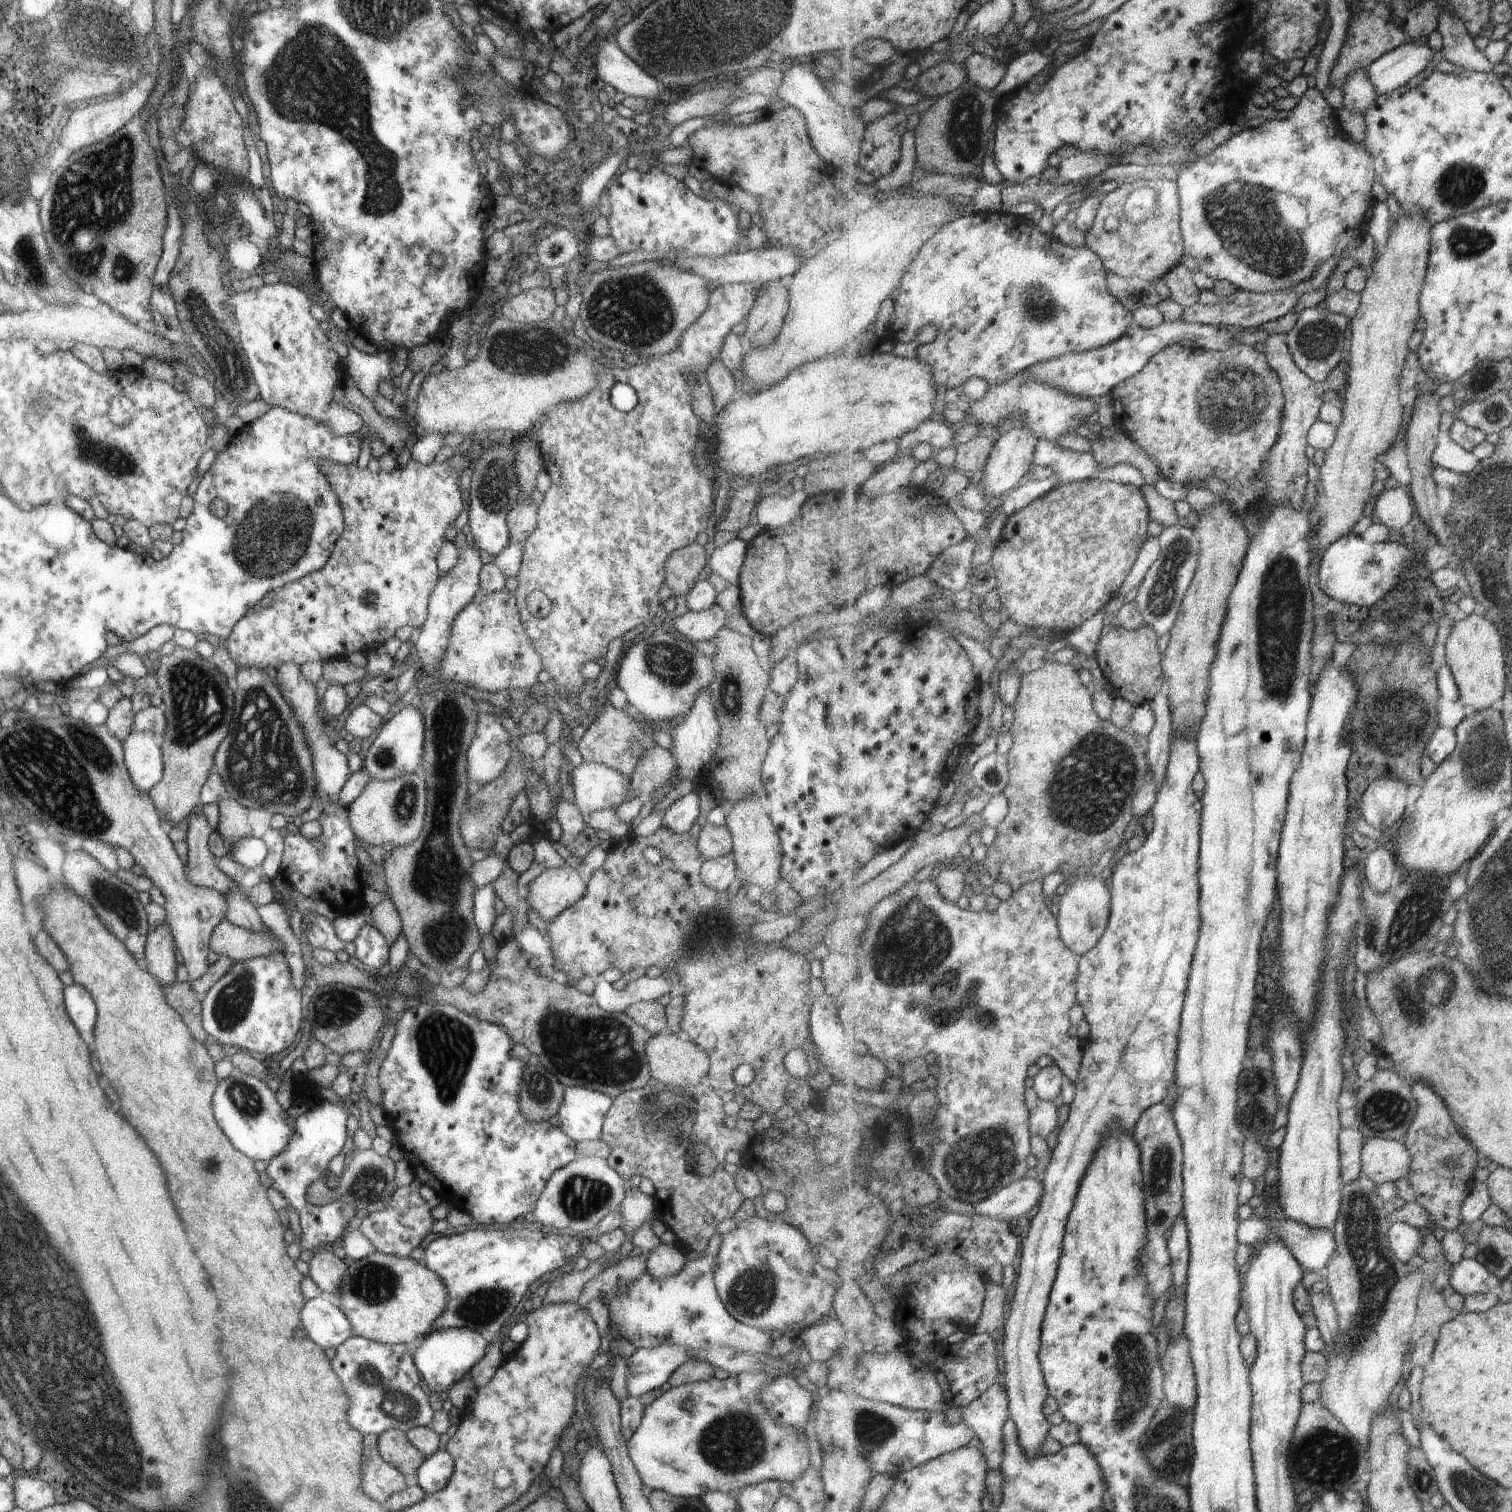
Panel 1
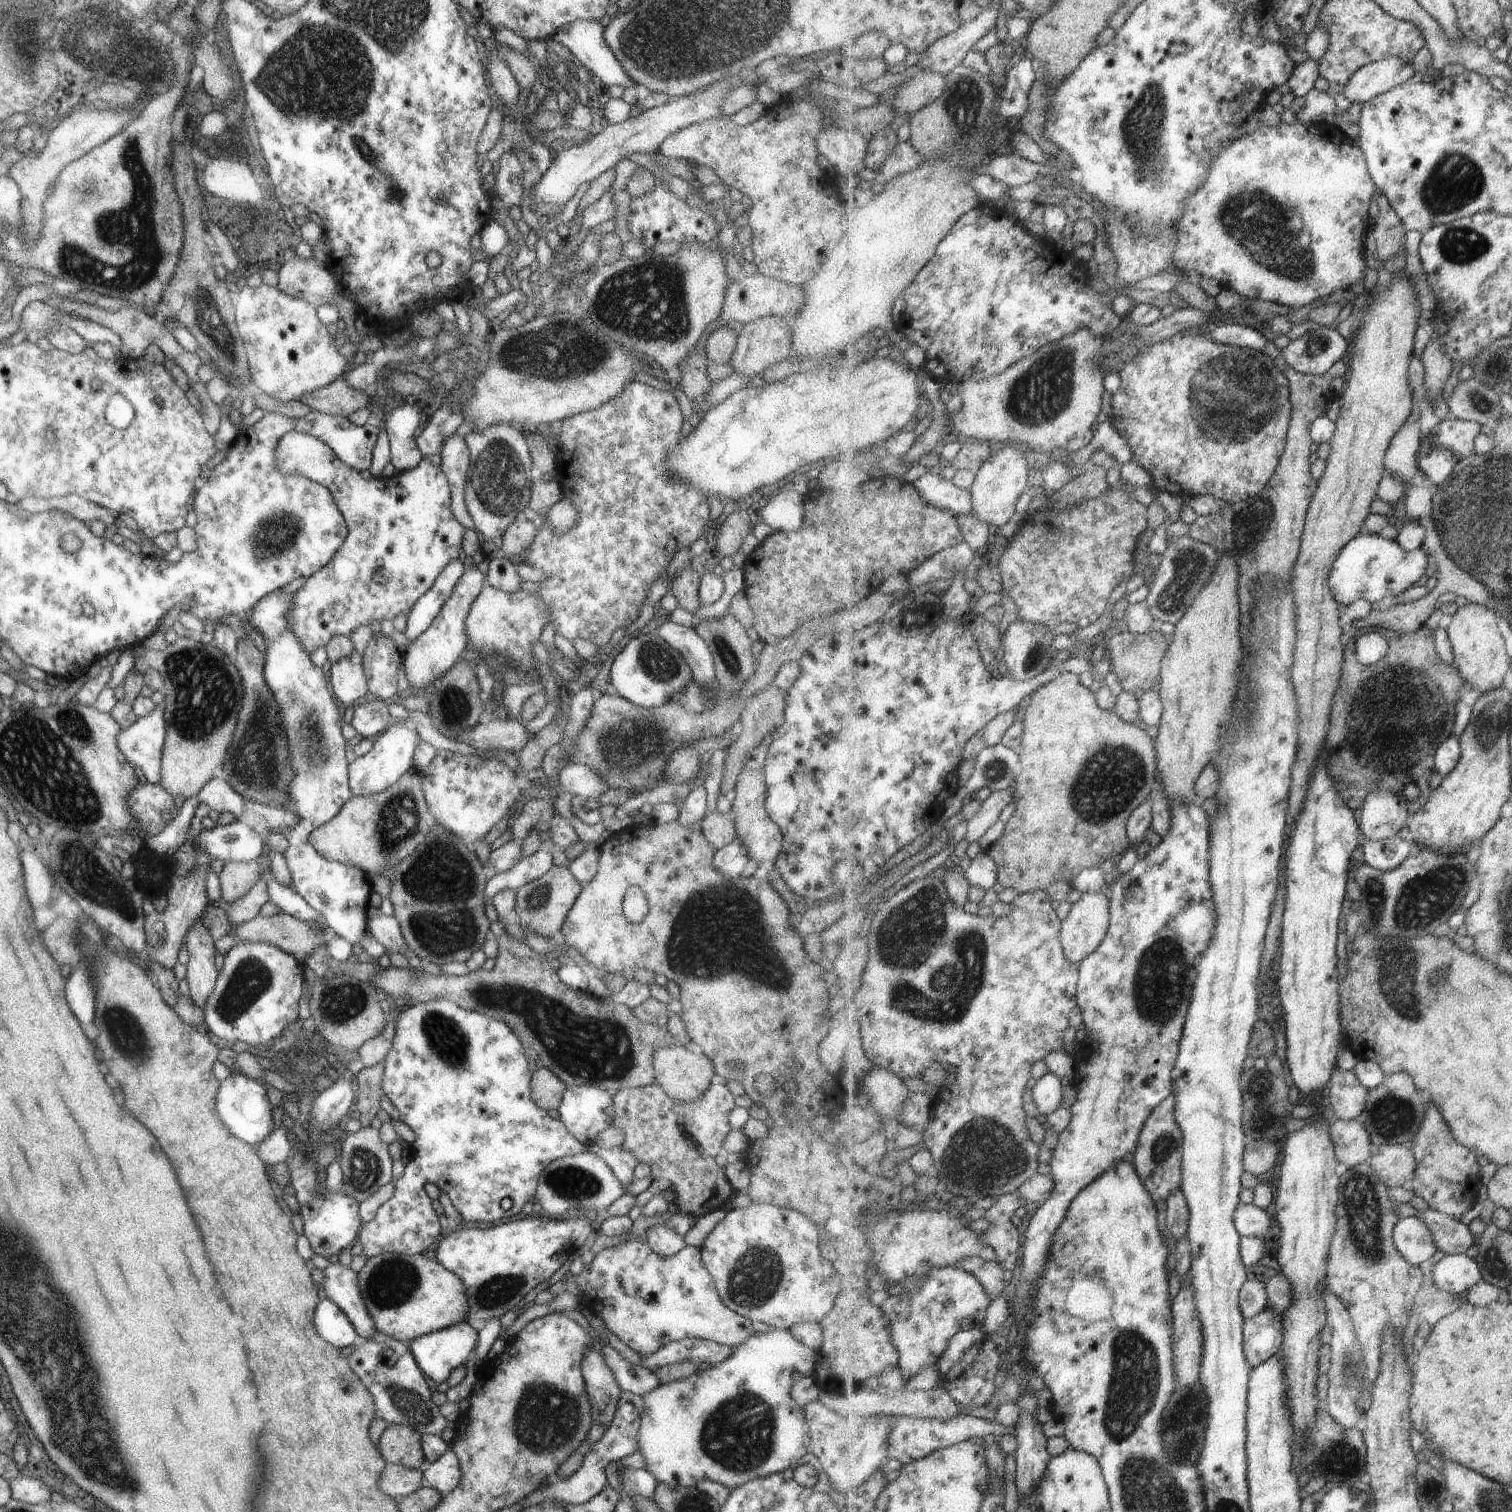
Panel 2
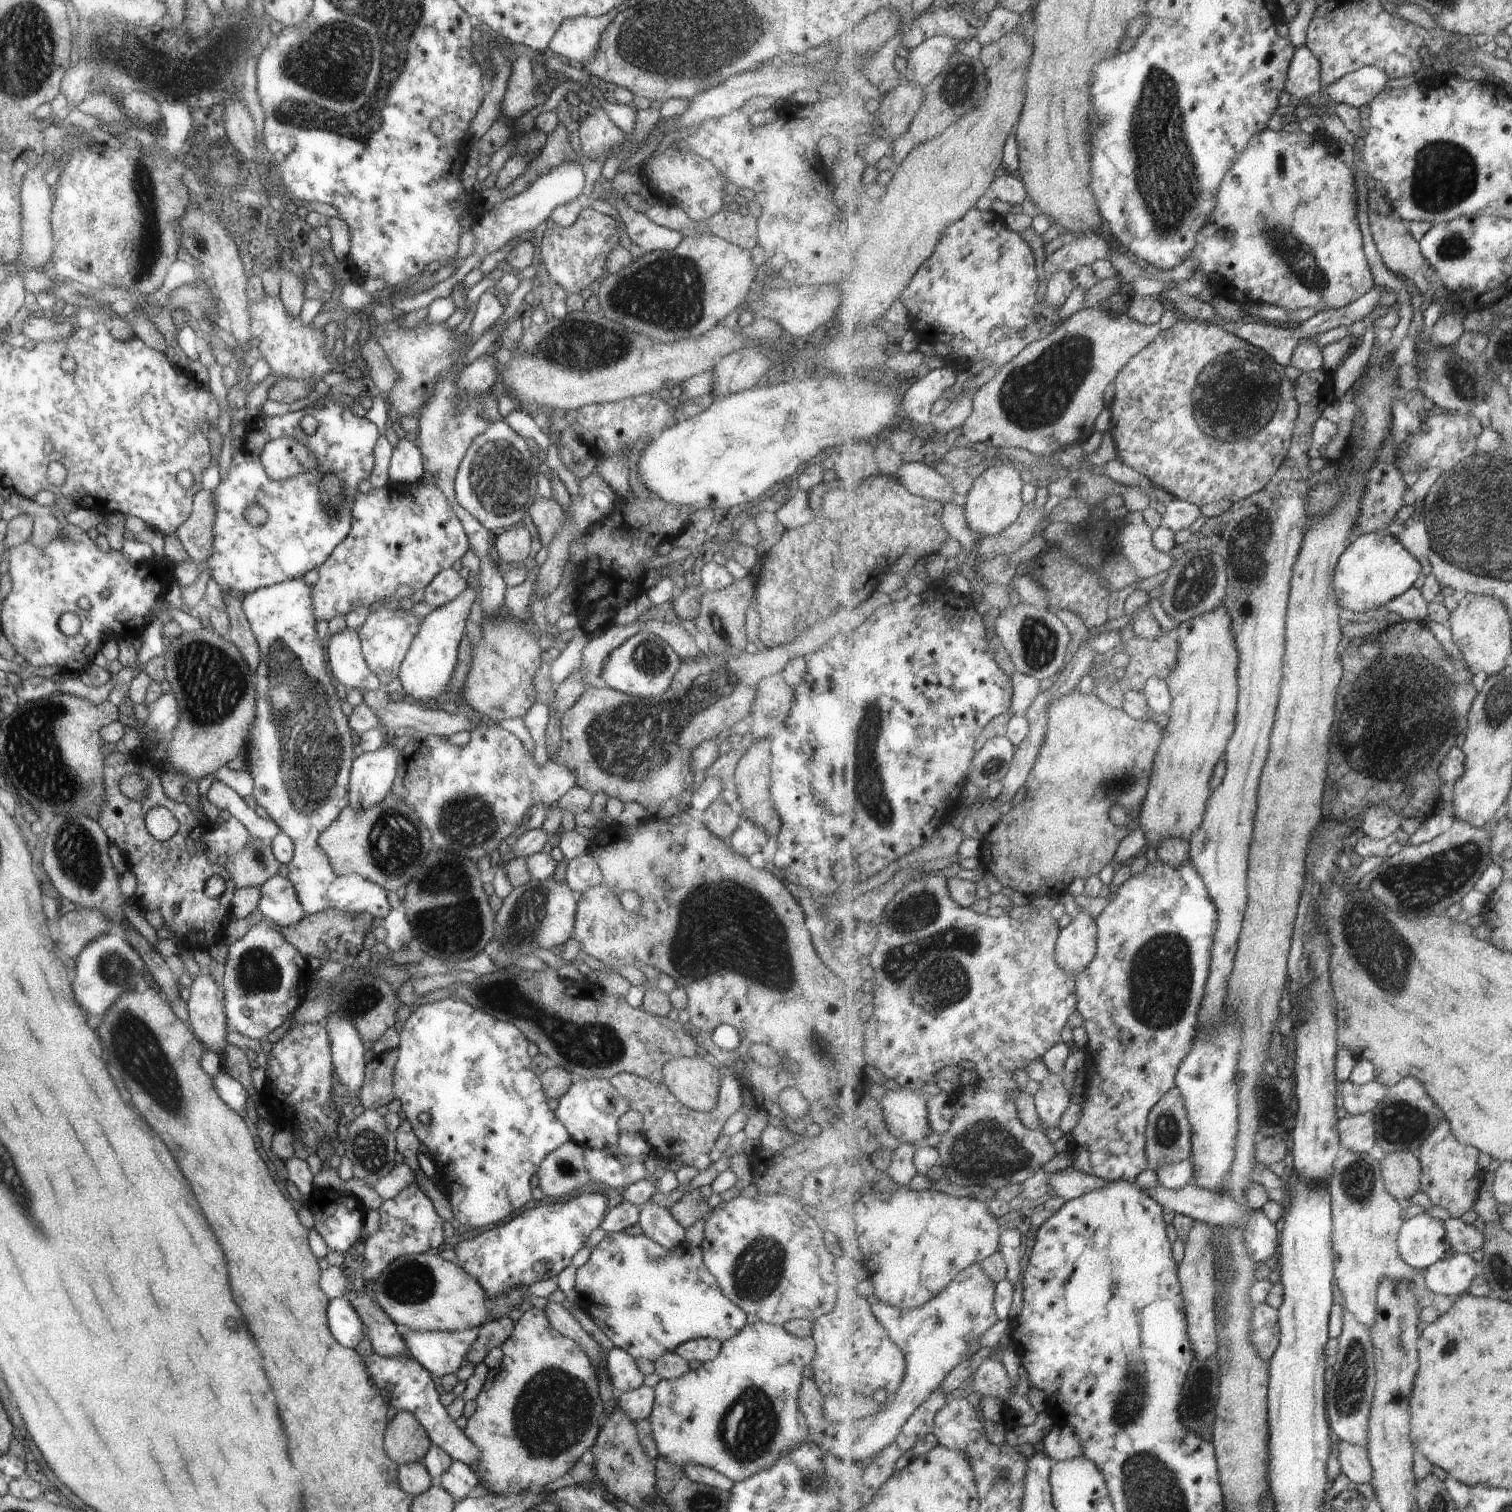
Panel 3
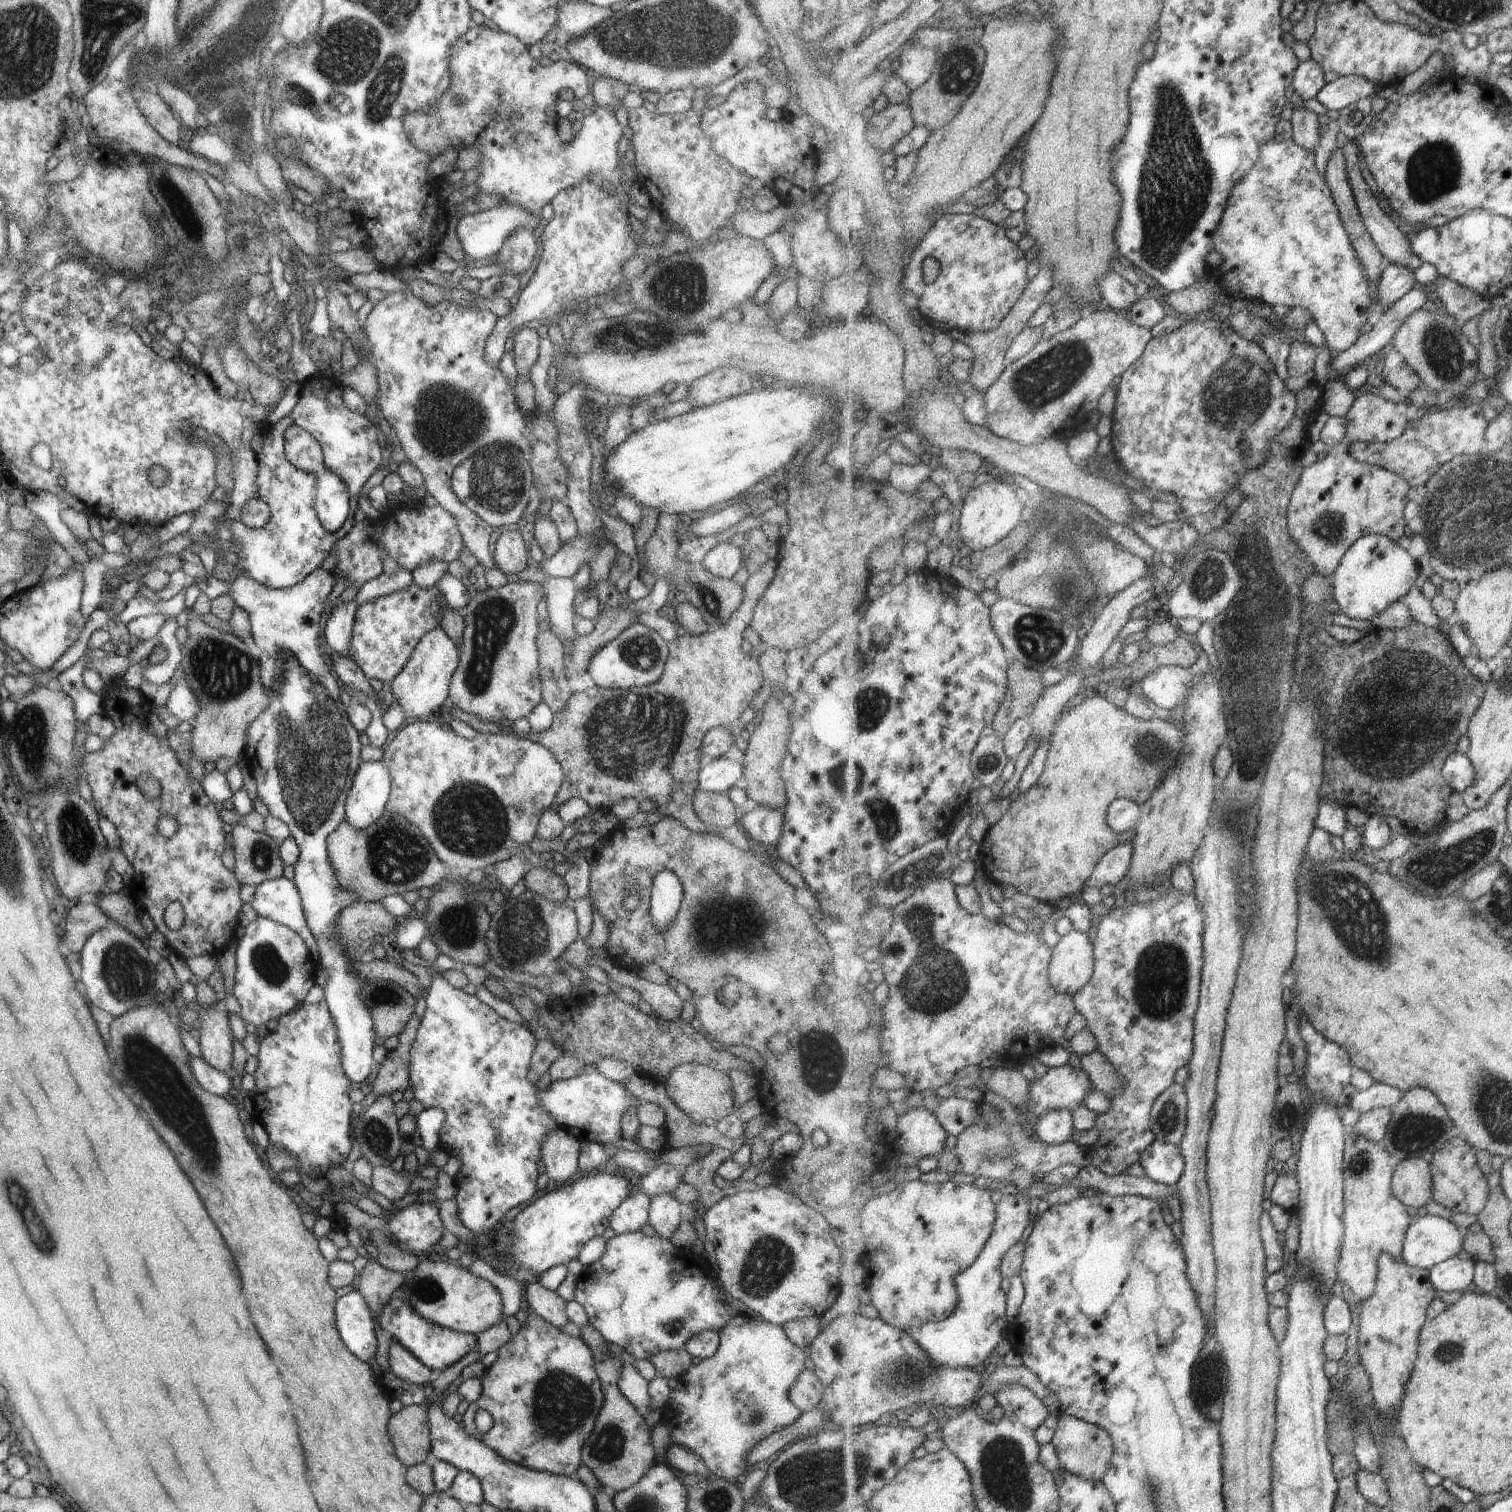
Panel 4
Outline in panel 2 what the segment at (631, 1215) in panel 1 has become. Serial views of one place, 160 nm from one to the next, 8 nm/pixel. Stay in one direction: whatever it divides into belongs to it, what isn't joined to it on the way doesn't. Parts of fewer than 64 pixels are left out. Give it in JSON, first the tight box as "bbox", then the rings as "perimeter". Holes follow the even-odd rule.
{"bbox":[586,1143,638,1193],"perimeter":[[[591,1143],[586,1145],[586,1150],[604,1160],[625,1188],[625,1193],[629,1193],[626,1186],[633,1180],[632,1170],[638,1164],[637,1159],[624,1151],[620,1145],[603,1148]]]}

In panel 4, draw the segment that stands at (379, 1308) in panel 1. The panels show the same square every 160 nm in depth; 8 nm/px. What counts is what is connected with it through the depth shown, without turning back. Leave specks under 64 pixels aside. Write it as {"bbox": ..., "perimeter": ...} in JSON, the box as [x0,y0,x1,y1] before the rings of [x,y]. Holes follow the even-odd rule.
{"bbox":[397,1262,504,1335],"perimeter":[[[420,1262],[405,1275],[405,1281],[397,1289],[425,1320],[460,1333],[477,1335],[504,1318],[500,1292],[488,1280],[471,1274],[456,1262]]]}

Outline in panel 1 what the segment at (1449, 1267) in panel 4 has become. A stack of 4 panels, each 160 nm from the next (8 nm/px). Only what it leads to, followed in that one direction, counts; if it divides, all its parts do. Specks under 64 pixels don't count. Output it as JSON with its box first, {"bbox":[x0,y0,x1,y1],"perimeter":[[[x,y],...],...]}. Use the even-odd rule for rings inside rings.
{"bbox":[1451,1258,1502,1296],"perimeter":[[[1465,1258],[1452,1266],[1451,1285],[1463,1296],[1492,1292],[1495,1286],[1502,1285],[1498,1278],[1476,1259]]]}

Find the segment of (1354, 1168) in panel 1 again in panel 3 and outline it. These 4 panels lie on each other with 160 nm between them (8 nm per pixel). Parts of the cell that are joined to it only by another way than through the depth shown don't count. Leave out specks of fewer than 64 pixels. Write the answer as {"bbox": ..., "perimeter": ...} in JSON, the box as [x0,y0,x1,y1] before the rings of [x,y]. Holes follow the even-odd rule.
{"bbox":[1338,1111,1377,1153],"perimeter":[[[1374,1111],[1360,1115],[1347,1114],[1338,1122],[1343,1146],[1355,1152],[1367,1153],[1377,1145]]]}

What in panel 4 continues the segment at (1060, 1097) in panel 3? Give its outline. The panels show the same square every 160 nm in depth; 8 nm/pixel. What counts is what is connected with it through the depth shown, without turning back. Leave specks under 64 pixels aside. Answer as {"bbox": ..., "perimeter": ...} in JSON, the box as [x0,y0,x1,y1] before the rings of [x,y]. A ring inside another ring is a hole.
{"bbox":[1036,1109,1075,1146],"perimeter":[[[1060,1109],[1059,1111],[1048,1111],[1042,1115],[1036,1134],[1043,1143],[1055,1146],[1071,1141],[1075,1130],[1072,1112]]]}

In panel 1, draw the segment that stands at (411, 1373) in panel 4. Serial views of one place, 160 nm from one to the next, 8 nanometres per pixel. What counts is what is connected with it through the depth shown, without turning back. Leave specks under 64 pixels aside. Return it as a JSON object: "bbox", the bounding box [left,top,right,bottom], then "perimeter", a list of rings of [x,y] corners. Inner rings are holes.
{"bbox":[307,1248,347,1299],"perimeter":[[[321,1248],[313,1251],[311,1260],[307,1263],[309,1266],[309,1278],[315,1283],[318,1290],[327,1292],[332,1295],[332,1299],[339,1296],[339,1282],[345,1274],[347,1266],[339,1260],[335,1254],[321,1250]]]}

